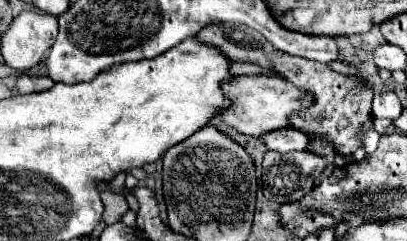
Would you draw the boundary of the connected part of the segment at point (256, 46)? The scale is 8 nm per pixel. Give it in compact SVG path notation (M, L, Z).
M210 24L196 38L202 44L218 48L230 62L258 64L258 66L268 68L270 72L282 76L290 84L312 92L312 96L314 96L312 106L292 112L288 116L288 122L292 128L308 132L308 136L312 136L312 138L320 136L320 138L328 140L336 154L342 154L342 156L354 154L358 148L362 148L360 134L374 128L374 122L372 122L374 116L372 116L372 108L370 108L374 88L368 86L366 82L358 80L356 76L342 76L342 74L334 72L328 64L320 64L314 60L306 60L302 56L290 56L286 52L280 52L260 32L248 30L246 26L240 26L240 24Z

